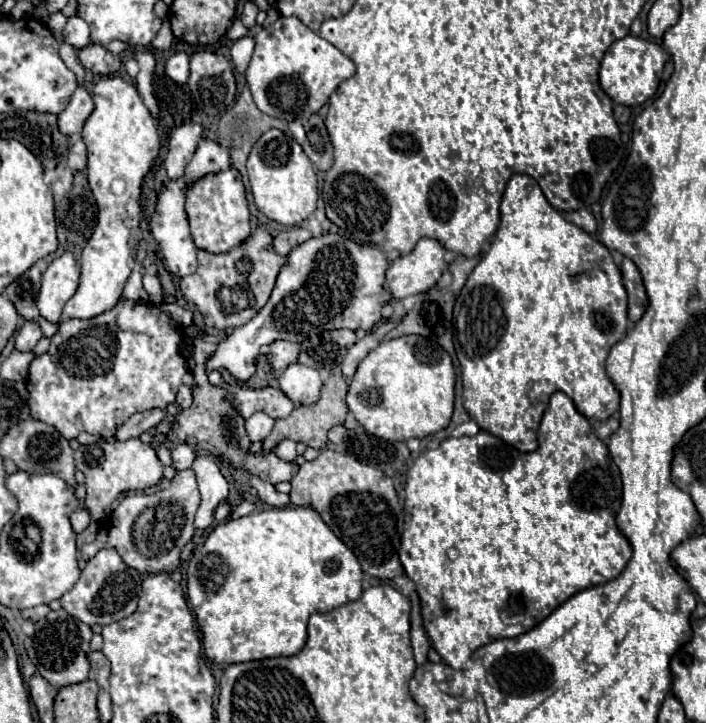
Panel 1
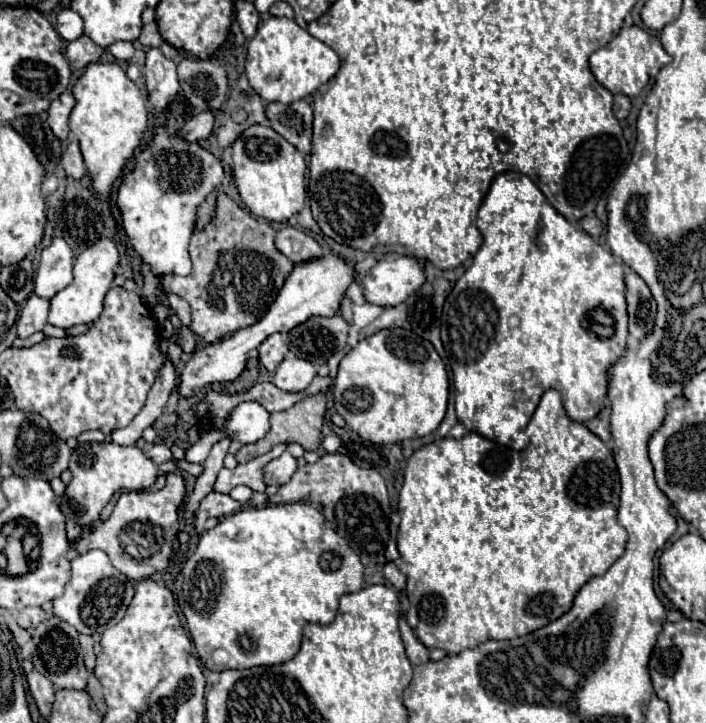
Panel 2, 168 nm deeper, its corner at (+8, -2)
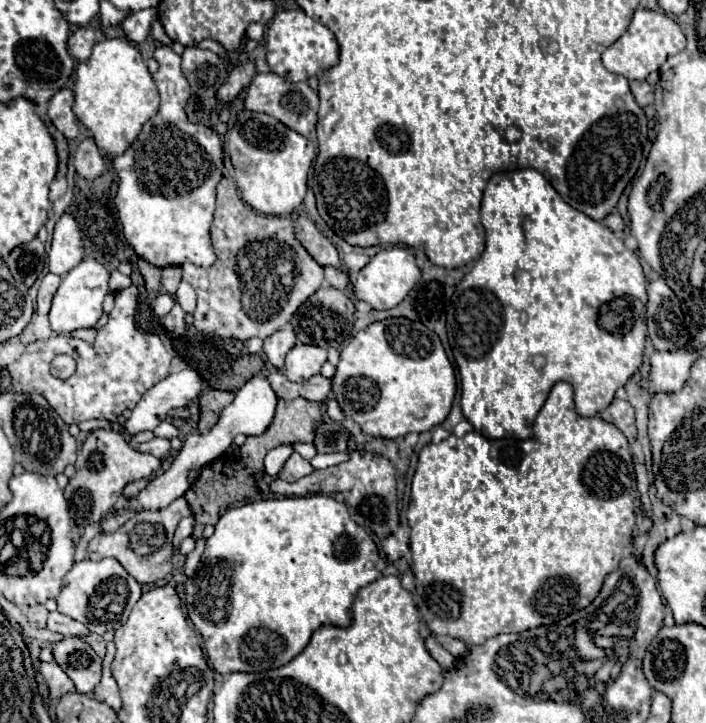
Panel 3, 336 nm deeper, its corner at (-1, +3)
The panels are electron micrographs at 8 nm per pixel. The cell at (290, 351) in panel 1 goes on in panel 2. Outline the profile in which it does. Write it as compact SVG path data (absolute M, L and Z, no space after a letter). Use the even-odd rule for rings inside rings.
M271 334L261 346L259 346L259 360L267 368L269 374L275 372L275 368L281 364L281 360L289 354L289 344L283 334Z

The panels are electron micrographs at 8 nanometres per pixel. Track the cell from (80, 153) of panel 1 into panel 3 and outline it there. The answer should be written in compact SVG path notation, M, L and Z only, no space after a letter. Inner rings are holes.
M86 137L74 155L74 167L84 179L96 179L104 169L104 157L92 137Z

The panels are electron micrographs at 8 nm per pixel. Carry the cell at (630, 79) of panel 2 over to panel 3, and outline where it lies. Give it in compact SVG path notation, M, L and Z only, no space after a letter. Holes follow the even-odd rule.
M640 7L640 9L636 9L626 33L602 53L602 63L612 73L624 75L626 79L644 81L652 71L660 69L660 65L666 61L668 55L676 55L684 47L686 47L686 37L682 33L680 25L672 17L668 17L662 11L652 11L652 9Z

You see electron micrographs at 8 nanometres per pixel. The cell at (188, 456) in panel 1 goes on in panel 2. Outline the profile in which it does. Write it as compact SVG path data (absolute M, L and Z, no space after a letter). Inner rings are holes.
M153 444L145 450L145 454L155 462L155 464L163 464L167 460L173 460L173 454L171 450L165 446L165 444Z

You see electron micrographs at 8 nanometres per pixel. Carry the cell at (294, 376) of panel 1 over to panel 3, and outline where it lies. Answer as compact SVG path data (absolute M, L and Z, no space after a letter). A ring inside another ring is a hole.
M294 345L286 355L284 375L290 381L306 381L312 375L320 373L320 367L326 363L326 349L318 345Z

